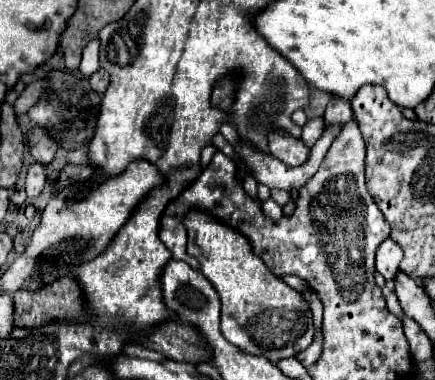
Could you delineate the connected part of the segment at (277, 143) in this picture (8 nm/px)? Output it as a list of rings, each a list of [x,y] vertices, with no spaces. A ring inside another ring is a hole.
[[[282,130],[272,132],[268,138],[270,138],[272,154],[278,160],[282,160],[286,166],[302,166],[308,162],[310,148],[300,138],[292,138]]]

